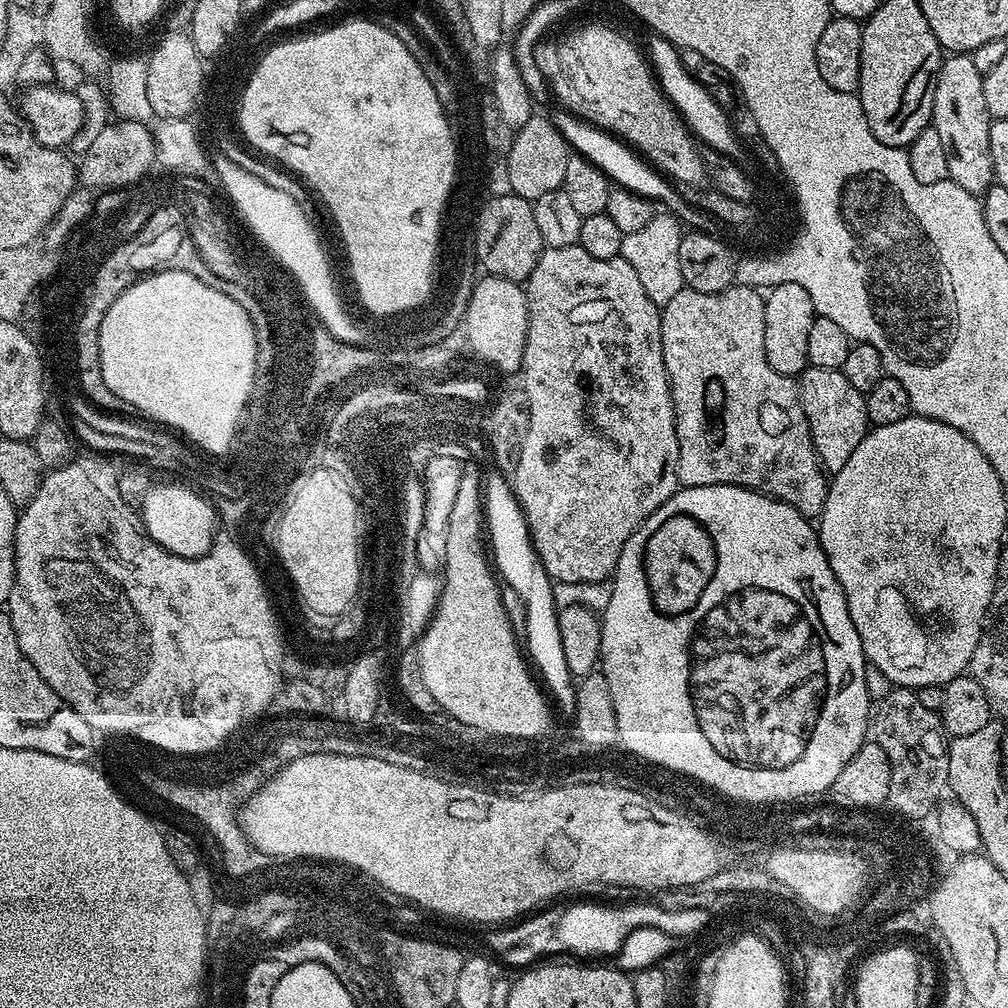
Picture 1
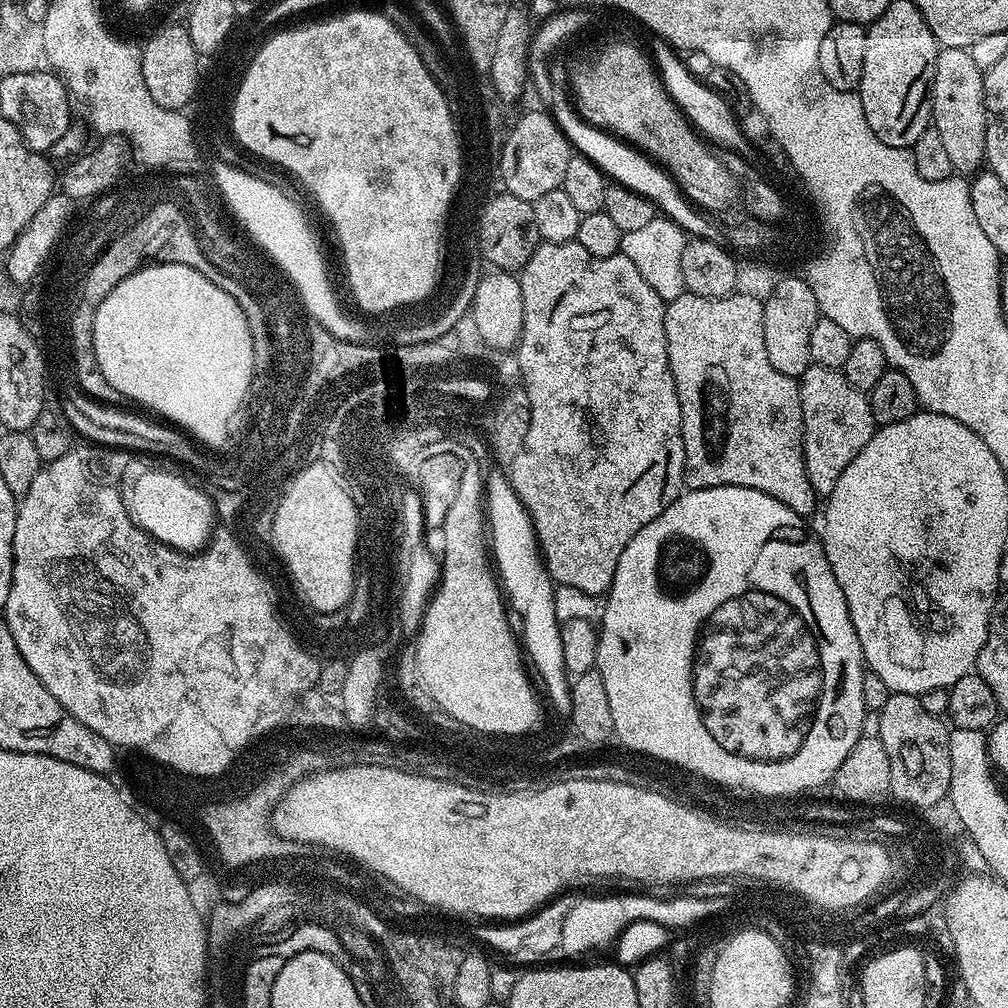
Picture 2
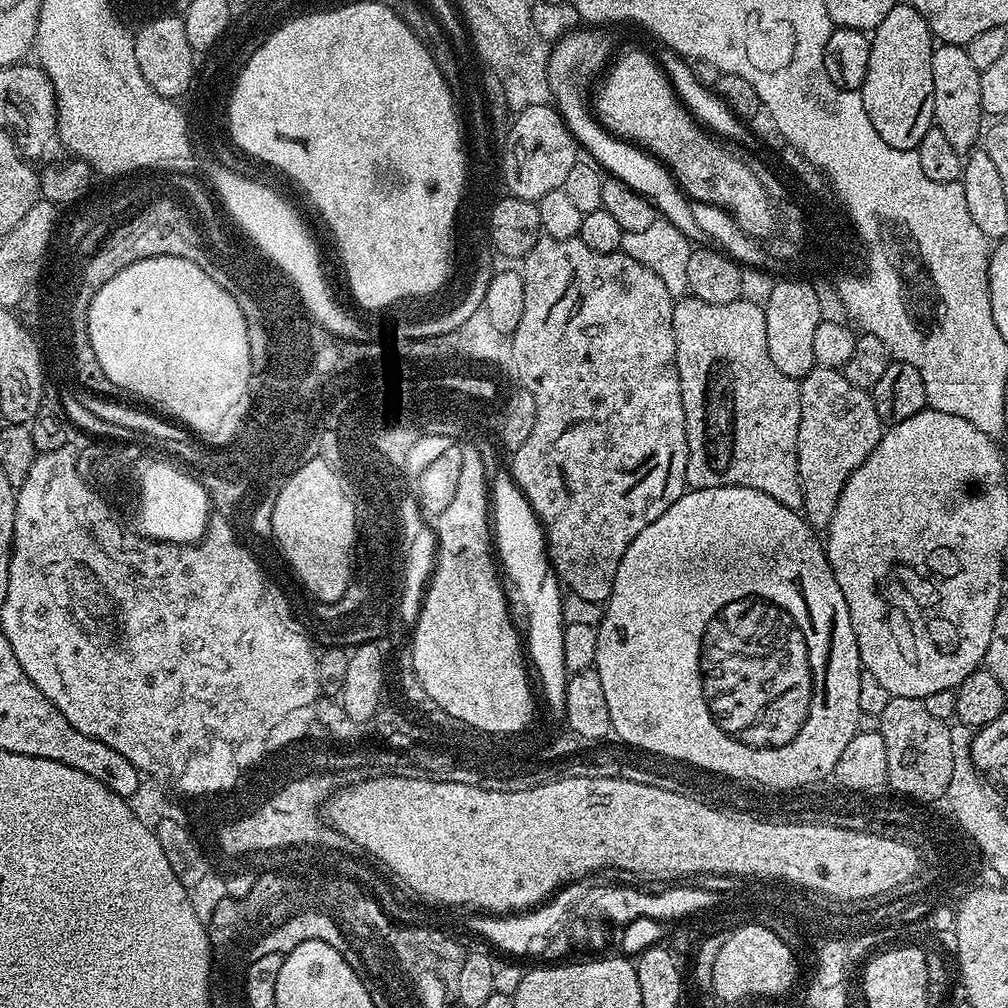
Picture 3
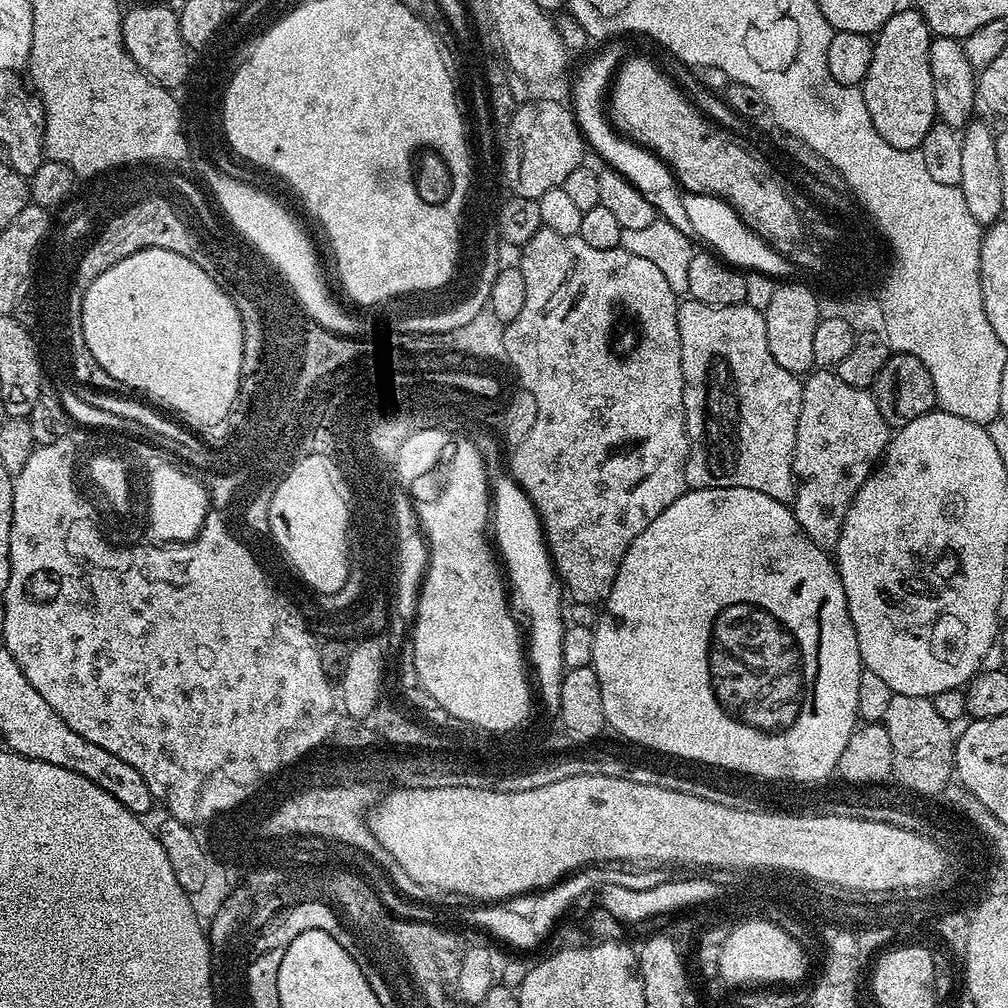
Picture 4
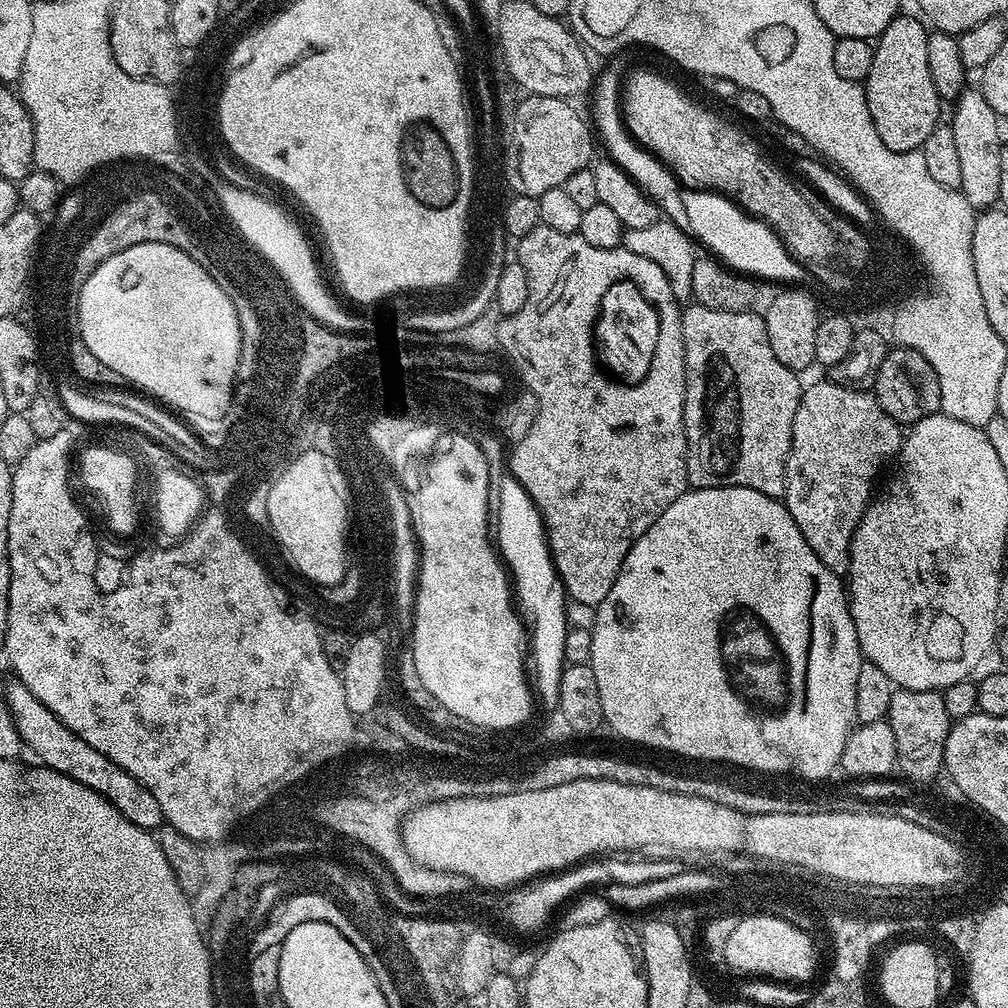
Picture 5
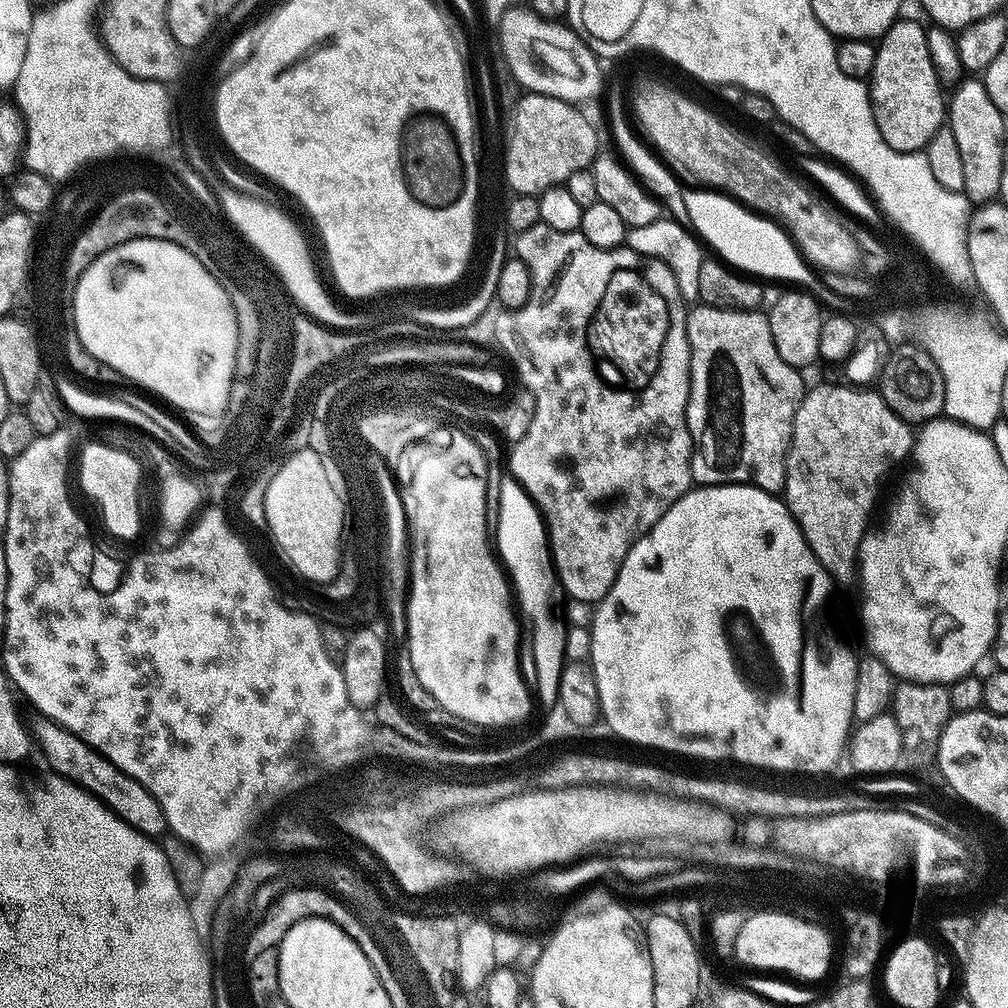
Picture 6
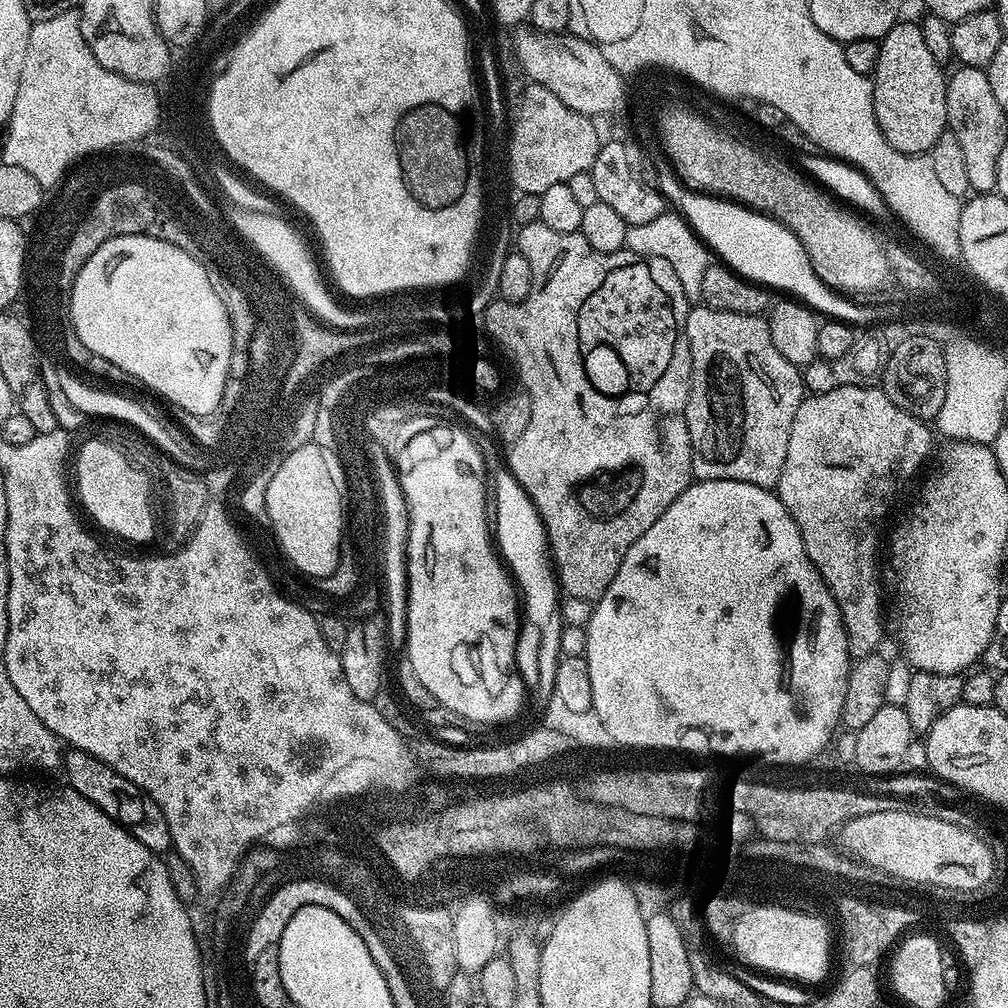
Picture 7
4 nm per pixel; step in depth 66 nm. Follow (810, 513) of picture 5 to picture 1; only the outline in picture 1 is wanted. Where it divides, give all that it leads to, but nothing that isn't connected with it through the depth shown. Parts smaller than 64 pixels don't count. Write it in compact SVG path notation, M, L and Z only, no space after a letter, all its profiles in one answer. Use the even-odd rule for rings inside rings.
M826 366L805 368L798 377L798 383L802 410L810 426L810 438L814 442L814 450L822 467L834 474L842 470L842 466L846 466L850 454L854 454L854 450L858 447L858 442L862 442L862 438L870 430L864 401L865 393L850 386L844 371Z

